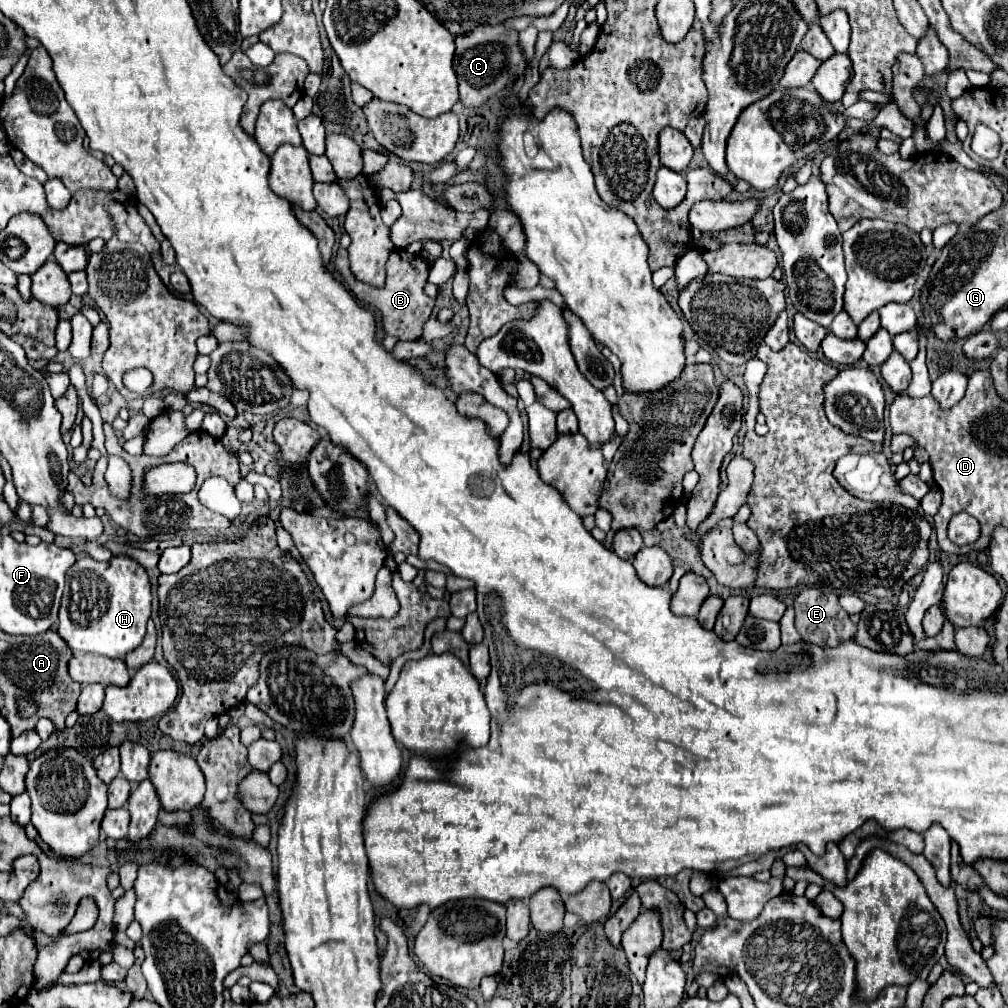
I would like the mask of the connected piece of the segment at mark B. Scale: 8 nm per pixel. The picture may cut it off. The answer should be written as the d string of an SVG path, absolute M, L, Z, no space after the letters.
M338 249L336 259L334 259L344 283L348 285L348 289L356 295L358 301L362 301L364 305L378 309L382 313L384 319L384 329L388 335L394 335L398 339L420 339L422 337L422 327L426 323L426 319L430 317L432 309L434 309L434 299L430 299L424 293L424 285L428 279L428 261L422 255L410 255L406 249L396 249L392 253L392 271L386 277L386 285L382 287L372 287L372 285L364 285L362 281L358 281L350 267L348 267L348 253L346 249Z

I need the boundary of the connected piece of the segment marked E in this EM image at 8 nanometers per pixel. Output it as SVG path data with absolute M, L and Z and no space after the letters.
M816 587L804 589L796 601L794 601L794 611L796 611L796 627L802 633L802 639L820 647L836 647L846 639L852 639L856 633L856 625L850 621L848 613L838 605L838 597L834 593L824 593Z

